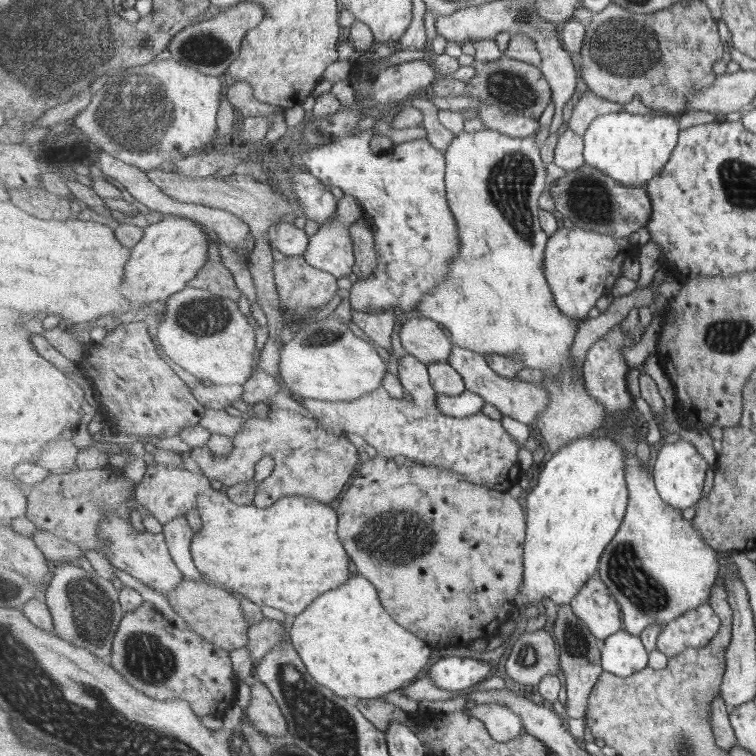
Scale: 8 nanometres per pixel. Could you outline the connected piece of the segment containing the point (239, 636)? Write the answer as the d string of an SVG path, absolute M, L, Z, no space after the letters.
M191 579L181 581L177 589L163 594L174 611L184 619L193 631L204 636L210 643L225 650L239 650L249 644L249 620L245 618L245 610L239 599L223 586L203 580L195 582Z

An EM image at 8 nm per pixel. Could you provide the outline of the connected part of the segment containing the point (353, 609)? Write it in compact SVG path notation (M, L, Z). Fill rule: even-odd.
M358 571L344 585L321 595L303 613L290 620L290 638L307 666L309 674L321 685L331 688L336 696L350 700L379 698L412 683L432 659L431 646L413 631L401 626L381 602L380 591Z

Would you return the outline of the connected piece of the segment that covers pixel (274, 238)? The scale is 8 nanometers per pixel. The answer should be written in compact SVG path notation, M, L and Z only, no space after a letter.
M292 222L275 223L268 232L268 239L272 248L287 257L304 255L311 241L307 232Z

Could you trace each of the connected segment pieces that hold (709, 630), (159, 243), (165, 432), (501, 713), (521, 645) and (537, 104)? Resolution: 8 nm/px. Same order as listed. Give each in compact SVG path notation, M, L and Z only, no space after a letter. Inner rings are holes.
M711 602L693 608L668 624L658 635L656 648L667 657L675 657L686 649L699 650L715 638L721 620Z
M169 216L157 223L152 223L145 228L143 239L133 247L133 254L129 257L129 262L125 265L125 284L122 293L136 307L140 304L157 302L157 300L167 300L172 294L179 293L188 286L197 274L205 268L209 261L211 246L213 243L213 232L205 228L198 220L189 219L185 216Z
M144 320L119 324L101 342L87 346L79 367L93 376L96 400L104 406L115 429L144 438L170 438L204 419L204 404L197 402L191 386L177 376L175 365L161 353Z
M491 703L472 708L474 715L485 723L492 737L499 742L516 740L525 728L525 717L509 705Z
M543 629L525 631L512 646L504 670L518 688L529 685L536 689L545 676L561 672L557 650L558 644L549 632Z
M502 55L494 61L481 62L473 60L471 64L476 69L476 75L466 83L464 94L475 96L483 102L503 108L505 113L519 114L531 118L541 118L545 108L549 106L553 94L551 86L543 76L544 71L532 63L523 62Z

